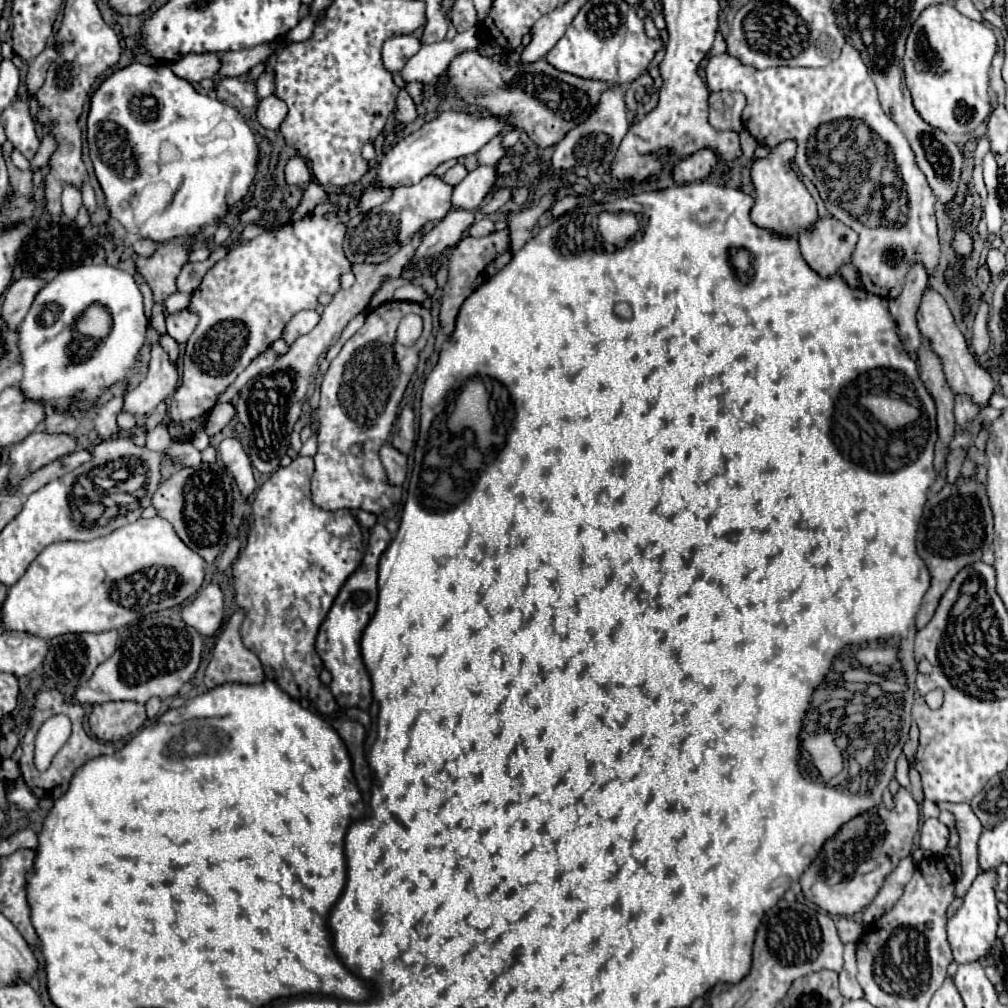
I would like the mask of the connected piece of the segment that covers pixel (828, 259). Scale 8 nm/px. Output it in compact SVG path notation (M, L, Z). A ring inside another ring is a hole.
M824 218L814 224L810 234L802 234L798 242L806 264L828 278L850 262L858 234L834 218Z

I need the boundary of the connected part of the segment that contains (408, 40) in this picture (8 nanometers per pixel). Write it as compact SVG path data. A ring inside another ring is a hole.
M398 36L398 38L390 38L384 42L382 48L382 64L388 72L400 72L404 68L404 64L420 50L420 40L416 40L414 36Z

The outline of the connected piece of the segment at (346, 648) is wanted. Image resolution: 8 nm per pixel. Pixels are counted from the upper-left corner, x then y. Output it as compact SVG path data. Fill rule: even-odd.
M374 524L368 532L370 532L368 550L362 558L362 564L356 568L356 572L350 574L350 578L340 588L340 594L336 596L326 620L320 626L318 638L316 638L316 652L320 654L324 666L332 674L330 690L332 690L334 698L344 708L356 706L360 710L368 710L368 706L372 702L372 684L370 684L370 676L368 676L368 672L364 668L364 662L362 662L360 638L362 638L362 630L366 628L366 624L370 622L370 618L376 612L376 602L378 602L378 584L376 584L376 580L378 580L378 560L380 560L382 552L388 548L388 544L392 540L390 532L386 530L384 524Z

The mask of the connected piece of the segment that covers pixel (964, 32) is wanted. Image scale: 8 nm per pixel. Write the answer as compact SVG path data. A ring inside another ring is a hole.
M952 4L928 6L912 24L904 54L906 86L920 118L946 134L970 134L980 128L992 112L988 72L996 48L996 36L990 26L962 16ZM920 40L932 50L930 54L924 46L918 46Z

